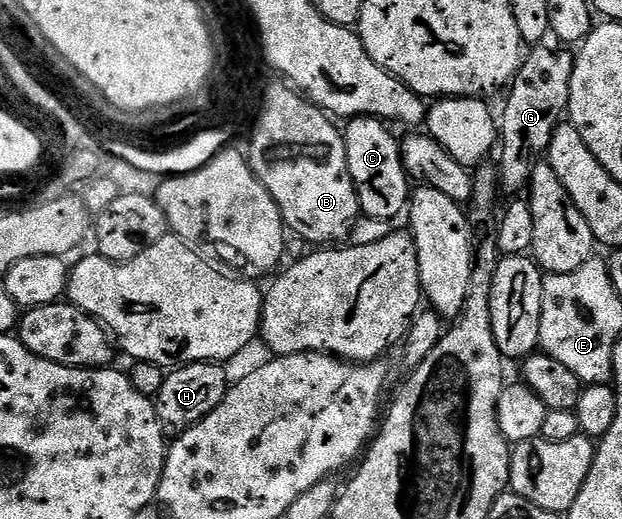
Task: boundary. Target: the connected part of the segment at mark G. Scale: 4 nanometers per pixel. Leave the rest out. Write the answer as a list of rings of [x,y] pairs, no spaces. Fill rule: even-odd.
[[[555,40],[530,47],[509,83],[503,118],[501,114],[501,145],[497,150],[499,185],[504,195],[528,189],[533,168],[540,165],[553,140],[553,132],[561,125],[569,104],[569,84],[575,67],[575,54],[567,50],[570,49],[561,48]]]

